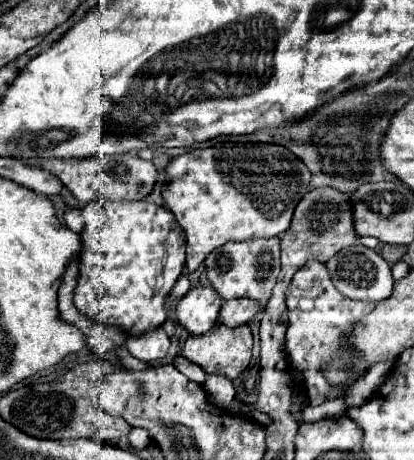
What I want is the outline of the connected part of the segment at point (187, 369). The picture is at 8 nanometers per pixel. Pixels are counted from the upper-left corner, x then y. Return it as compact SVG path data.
M177 357L177 359L175 359L175 367L177 367L185 377L189 377L191 381L195 381L195 383L199 383L199 385L205 383L205 371L203 371L199 365L191 365L191 361L185 361L185 359Z

